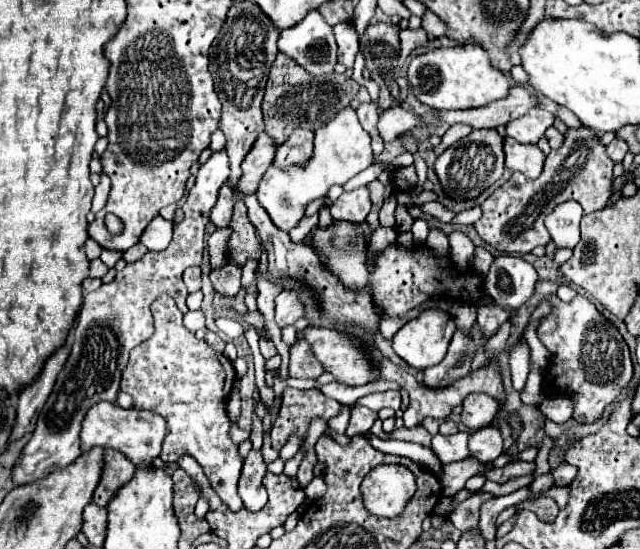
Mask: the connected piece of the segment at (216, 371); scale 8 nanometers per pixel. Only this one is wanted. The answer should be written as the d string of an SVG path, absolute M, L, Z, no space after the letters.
M159 296L151 312L155 318L155 334L131 350L123 370L121 390L131 394L135 410L149 410L167 420L167 436L161 450L163 462L175 462L175 458L185 452L191 454L205 470L225 506L229 506L229 510L243 510L238 494L243 459L229 437L230 421L225 412L235 376L231 378L223 364L231 362L215 354L205 340L197 340L193 332L185 330L183 314L171 296Z

